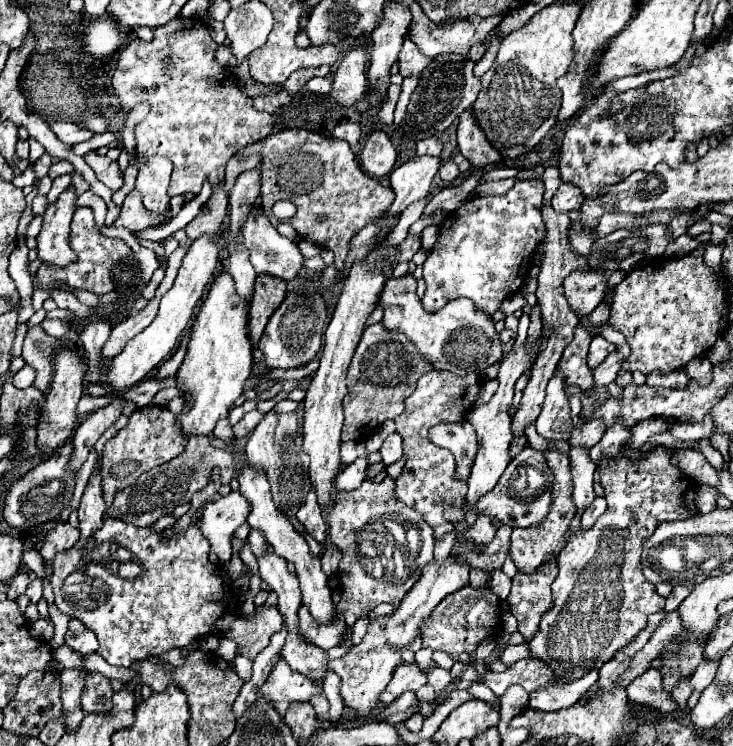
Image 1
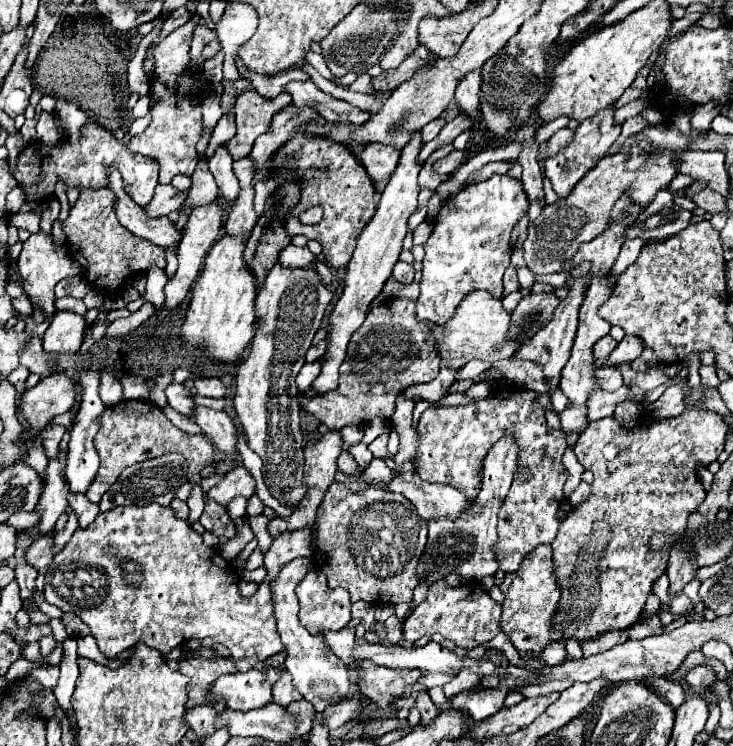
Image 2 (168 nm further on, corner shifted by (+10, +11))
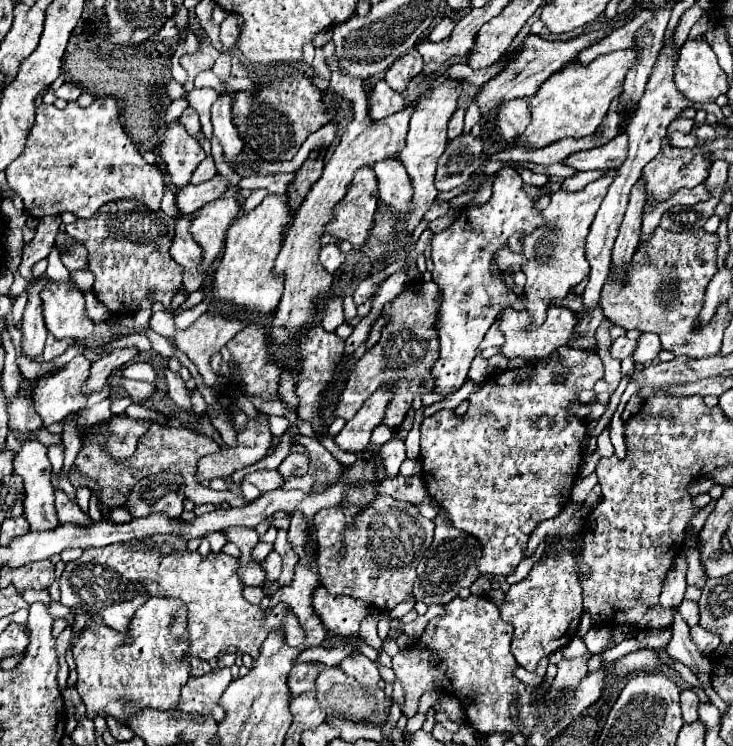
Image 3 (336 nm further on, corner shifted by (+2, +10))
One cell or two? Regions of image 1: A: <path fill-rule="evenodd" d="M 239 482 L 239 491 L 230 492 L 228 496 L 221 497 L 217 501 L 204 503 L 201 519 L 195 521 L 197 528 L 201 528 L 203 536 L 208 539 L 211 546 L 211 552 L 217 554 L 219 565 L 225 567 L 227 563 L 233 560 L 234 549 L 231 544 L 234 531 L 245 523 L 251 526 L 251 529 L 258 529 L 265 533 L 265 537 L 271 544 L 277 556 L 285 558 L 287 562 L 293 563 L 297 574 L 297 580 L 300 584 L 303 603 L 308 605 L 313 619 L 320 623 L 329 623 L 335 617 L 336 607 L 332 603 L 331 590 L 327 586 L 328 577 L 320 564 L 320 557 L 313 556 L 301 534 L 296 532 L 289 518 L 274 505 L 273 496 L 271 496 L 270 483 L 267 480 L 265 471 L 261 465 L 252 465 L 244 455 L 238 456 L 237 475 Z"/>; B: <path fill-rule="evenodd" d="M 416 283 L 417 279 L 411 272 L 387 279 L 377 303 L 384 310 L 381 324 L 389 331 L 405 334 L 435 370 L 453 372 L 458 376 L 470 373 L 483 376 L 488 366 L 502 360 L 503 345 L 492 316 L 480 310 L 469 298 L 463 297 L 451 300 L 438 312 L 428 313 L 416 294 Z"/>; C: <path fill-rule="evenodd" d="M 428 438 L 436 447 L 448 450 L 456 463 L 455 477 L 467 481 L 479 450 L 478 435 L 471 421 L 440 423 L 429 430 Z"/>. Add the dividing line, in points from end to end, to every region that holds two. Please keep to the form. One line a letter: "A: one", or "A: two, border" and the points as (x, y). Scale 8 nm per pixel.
A: two, border (238, 491), (251, 506), (246, 518), (247, 522)
B: one
C: one

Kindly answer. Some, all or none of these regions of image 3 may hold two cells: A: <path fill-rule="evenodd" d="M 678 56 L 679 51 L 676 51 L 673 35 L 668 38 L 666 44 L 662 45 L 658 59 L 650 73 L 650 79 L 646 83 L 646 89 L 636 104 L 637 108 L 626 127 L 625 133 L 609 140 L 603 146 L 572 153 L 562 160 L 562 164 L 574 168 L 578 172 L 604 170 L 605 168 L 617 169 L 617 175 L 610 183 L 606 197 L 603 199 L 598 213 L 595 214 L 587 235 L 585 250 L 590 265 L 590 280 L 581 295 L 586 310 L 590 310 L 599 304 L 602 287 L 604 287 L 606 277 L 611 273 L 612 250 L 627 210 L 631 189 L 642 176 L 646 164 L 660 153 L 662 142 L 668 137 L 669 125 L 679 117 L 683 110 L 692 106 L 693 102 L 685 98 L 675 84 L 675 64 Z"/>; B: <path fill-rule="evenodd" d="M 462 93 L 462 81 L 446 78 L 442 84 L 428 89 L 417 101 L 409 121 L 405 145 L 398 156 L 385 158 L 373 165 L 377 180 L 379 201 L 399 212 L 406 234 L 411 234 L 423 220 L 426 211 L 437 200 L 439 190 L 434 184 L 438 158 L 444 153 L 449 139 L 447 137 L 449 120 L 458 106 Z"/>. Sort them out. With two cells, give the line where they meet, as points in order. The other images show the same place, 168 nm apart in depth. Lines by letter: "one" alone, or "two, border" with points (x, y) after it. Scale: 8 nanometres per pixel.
A: two, border (625, 133), (626, 154), (622, 163), (616, 168)
B: two, border (398, 156), (397, 158), (405, 167), (413, 188), (413, 207), (408, 212), (400, 214)

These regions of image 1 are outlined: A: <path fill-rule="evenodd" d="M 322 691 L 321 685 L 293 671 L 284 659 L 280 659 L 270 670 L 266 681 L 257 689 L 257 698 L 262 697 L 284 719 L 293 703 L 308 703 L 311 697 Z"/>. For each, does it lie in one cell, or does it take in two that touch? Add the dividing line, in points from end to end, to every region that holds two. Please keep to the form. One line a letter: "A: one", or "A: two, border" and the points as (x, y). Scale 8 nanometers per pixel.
A: one

